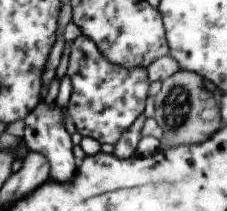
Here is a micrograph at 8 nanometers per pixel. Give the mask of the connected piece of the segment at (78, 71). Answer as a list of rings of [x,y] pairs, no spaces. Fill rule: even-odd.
[[[84,36],[73,40],[69,54],[67,74],[73,85],[72,96],[69,99],[68,114],[70,114],[77,132],[82,136],[90,136],[100,142],[115,145],[121,134],[144,112],[147,92],[150,82],[147,70],[142,67],[127,69],[117,64],[112,64],[98,49],[96,44]]]

